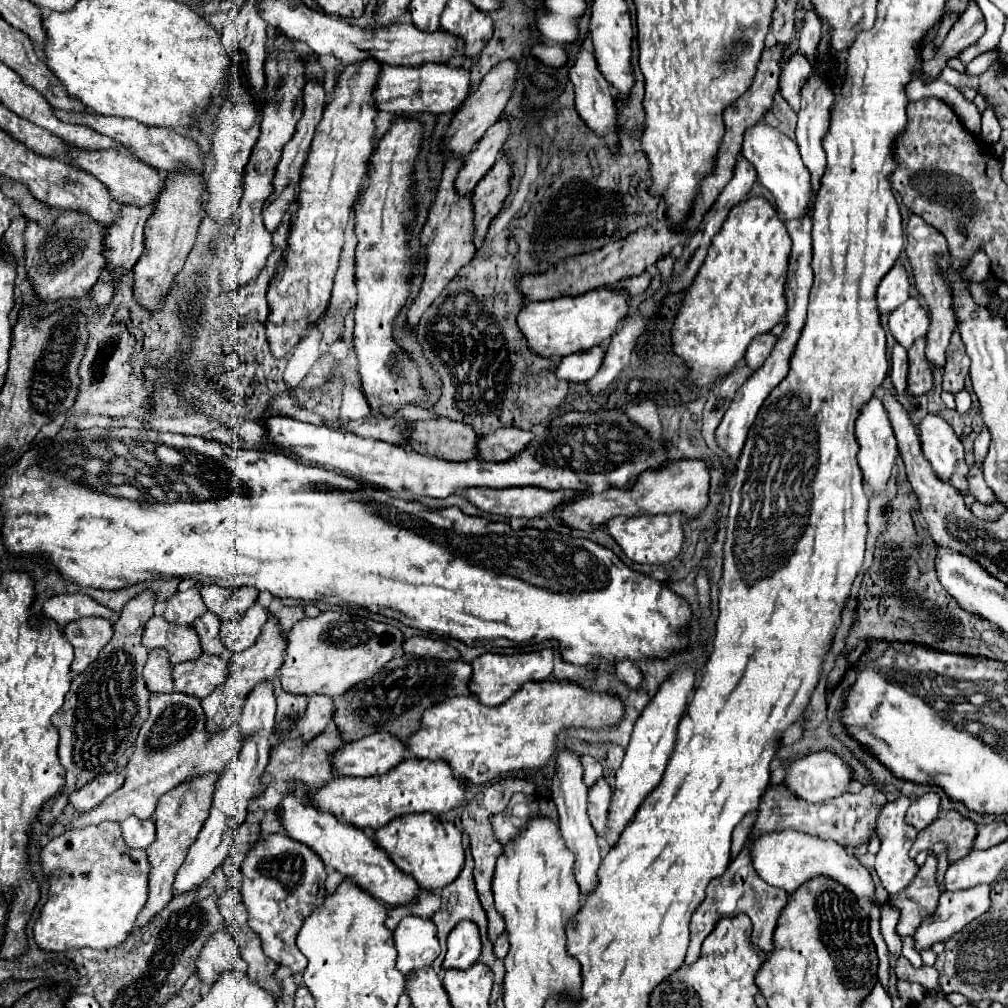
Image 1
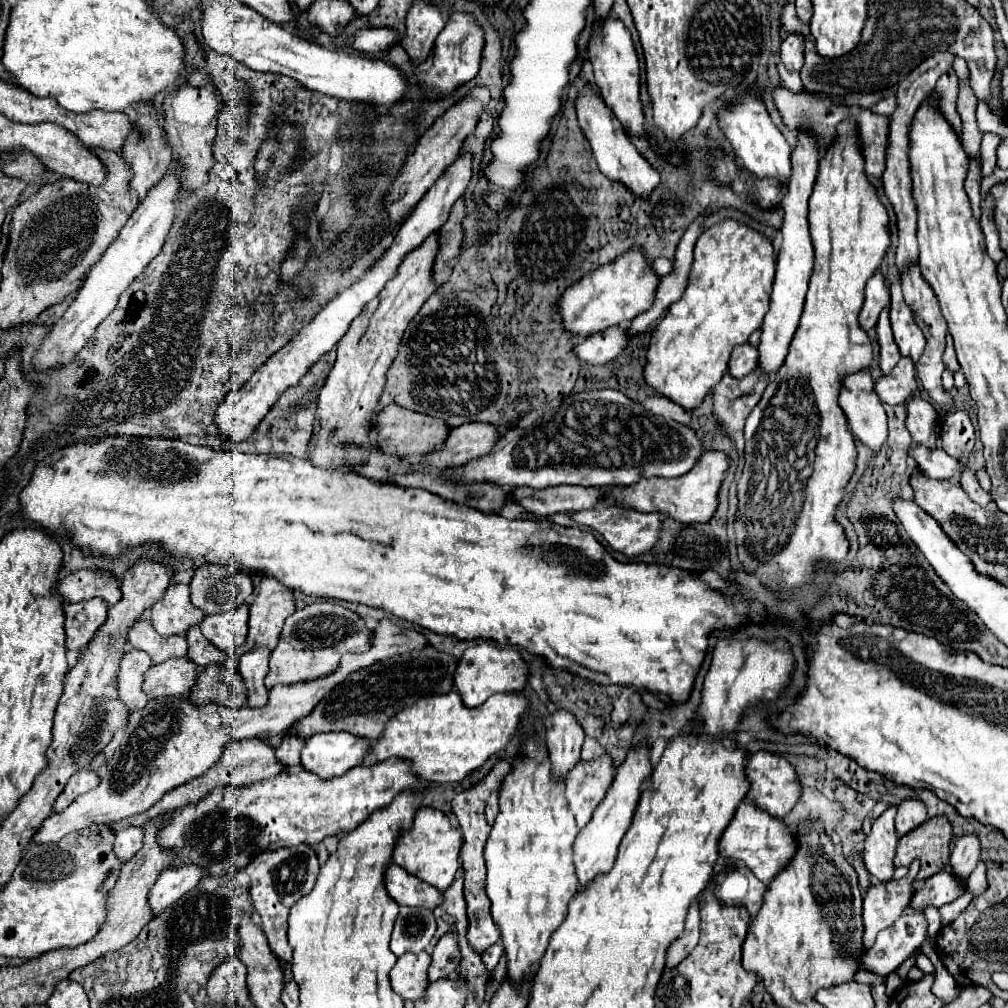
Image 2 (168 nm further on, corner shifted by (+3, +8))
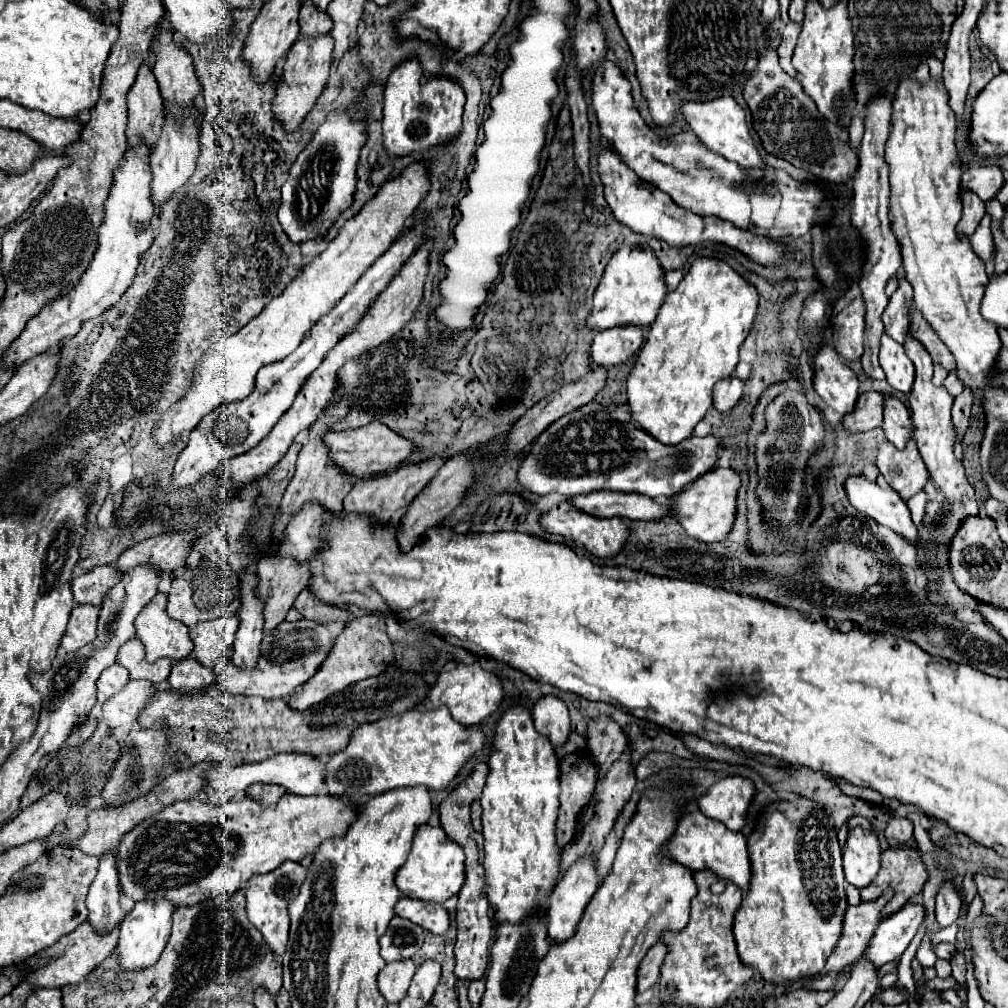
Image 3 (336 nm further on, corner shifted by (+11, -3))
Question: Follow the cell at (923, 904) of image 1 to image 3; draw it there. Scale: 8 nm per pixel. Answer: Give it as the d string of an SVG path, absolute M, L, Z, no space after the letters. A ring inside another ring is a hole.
M887 891L877 901L859 903L857 907L847 907L843 915L841 937L833 949L833 955L827 959L825 969L819 975L839 971L841 967L847 967L849 963L859 961L869 939L873 937L873 931L877 929L877 923L881 923L881 909L891 899L891 895L893 893Z

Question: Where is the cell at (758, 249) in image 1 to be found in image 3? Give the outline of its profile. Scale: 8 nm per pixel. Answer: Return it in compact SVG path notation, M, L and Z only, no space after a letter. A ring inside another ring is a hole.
M707 257L695 259L679 287L661 305L637 363L627 377L631 421L663 445L677 445L689 439L693 427L705 417L711 407L711 391L713 409L719 413L733 409L745 383L731 373L739 363L739 347L751 331L757 301L755 287L729 265Z

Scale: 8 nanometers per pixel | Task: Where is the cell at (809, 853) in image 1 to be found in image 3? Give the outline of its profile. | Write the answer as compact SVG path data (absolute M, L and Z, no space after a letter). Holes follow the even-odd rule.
M697 809L685 811L679 817L677 829L675 829L673 837L669 839L669 843L665 843L665 849L667 849L669 859L675 859L677 863L681 863L687 869L693 869L693 871L711 869L719 877L731 879L735 885L739 885L743 889L743 893L749 887L751 863L749 863L749 855L747 855L747 839L739 831L729 831L723 827L723 823L717 823L717 821L705 817Z

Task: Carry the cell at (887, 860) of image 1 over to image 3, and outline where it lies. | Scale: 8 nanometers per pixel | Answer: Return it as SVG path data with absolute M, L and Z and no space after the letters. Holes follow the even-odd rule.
M855 827L849 831L841 851L845 881L857 889L867 887L881 867L881 845L877 835L863 827Z

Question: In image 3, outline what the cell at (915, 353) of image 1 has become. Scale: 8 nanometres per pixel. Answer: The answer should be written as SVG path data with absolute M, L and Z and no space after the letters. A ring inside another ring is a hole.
M869 391L859 395L855 409L843 417L843 427L849 435L859 431L869 431L873 427L881 425L881 403L883 395L879 391Z

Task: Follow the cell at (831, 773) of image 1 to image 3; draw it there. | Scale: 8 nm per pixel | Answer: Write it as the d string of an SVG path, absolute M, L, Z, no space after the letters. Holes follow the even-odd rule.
M725 777L713 783L707 793L697 799L703 815L721 821L727 829L739 831L745 825L745 815L755 789L749 779Z

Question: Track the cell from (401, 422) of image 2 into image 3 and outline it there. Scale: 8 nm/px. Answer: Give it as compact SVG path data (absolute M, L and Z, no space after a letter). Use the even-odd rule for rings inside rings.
M369 423L365 427L347 429L347 431L329 431L323 437L323 443L329 449L329 461L347 475L359 479L373 477L397 467L413 451L413 445L407 439L401 439L397 433L389 431L389 427L385 427L383 423Z

